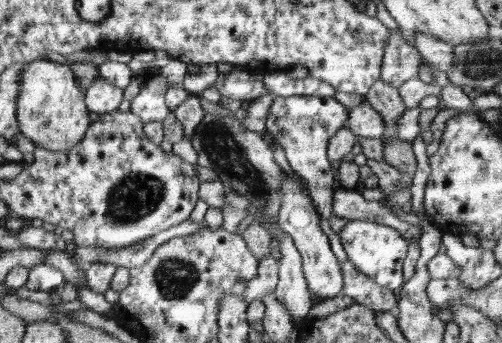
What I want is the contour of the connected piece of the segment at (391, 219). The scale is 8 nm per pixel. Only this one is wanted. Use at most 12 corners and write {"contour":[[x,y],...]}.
{"contour":[[334,188],[333,214],[395,228],[419,246],[421,230],[360,189]]}

